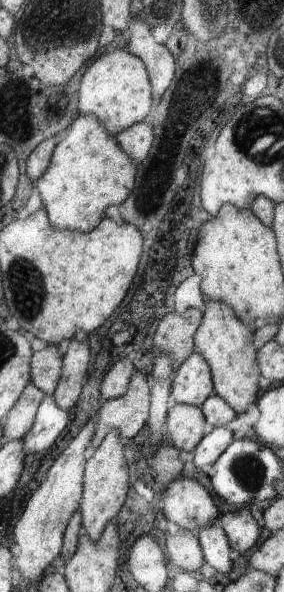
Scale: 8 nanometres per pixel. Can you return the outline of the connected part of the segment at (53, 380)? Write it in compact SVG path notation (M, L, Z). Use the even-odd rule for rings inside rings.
M49 345L33 357L33 385L43 389L47 395L53 395L63 377L65 359L57 351L57 345Z

